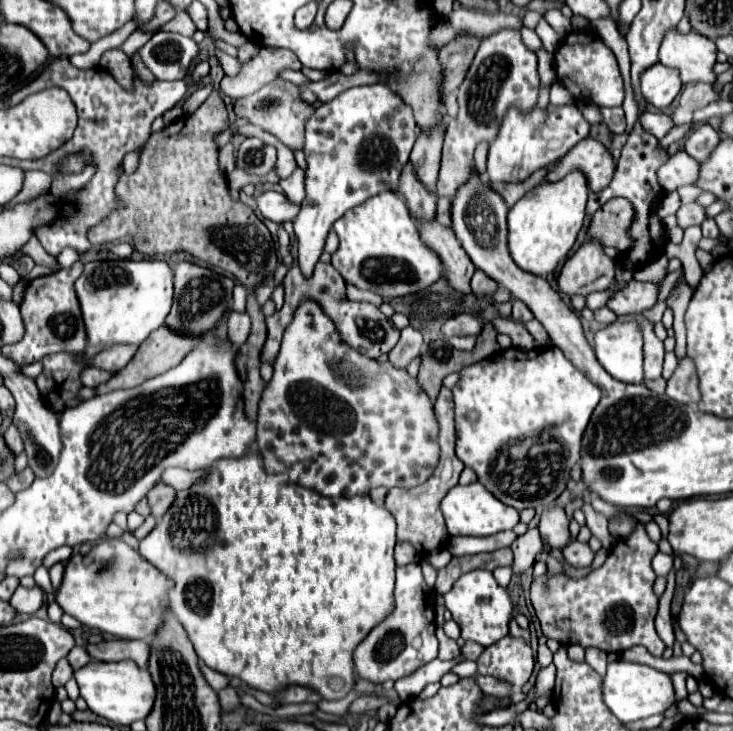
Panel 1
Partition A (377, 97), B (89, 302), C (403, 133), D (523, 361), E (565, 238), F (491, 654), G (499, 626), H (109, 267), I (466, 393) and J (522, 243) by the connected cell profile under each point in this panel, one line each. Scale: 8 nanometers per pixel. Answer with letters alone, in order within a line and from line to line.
A C
B H
D I
E J
F
G

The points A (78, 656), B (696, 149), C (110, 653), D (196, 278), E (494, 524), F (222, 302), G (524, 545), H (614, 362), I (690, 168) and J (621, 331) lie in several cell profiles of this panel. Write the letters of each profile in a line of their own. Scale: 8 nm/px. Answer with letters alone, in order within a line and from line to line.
A
B
C
D F
E
G
H J
I

